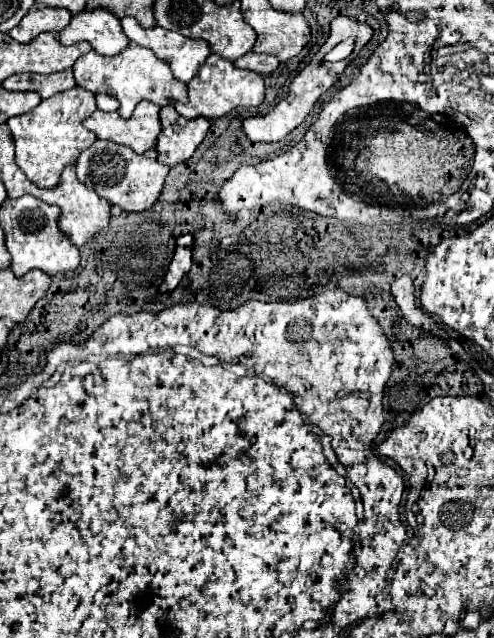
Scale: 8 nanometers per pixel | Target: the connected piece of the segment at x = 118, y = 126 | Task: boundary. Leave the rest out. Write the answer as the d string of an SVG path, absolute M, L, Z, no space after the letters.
M140 101L130 119L120 117L116 111L106 113L96 109L94 115L84 119L84 127L94 131L98 139L108 139L120 145L130 147L136 153L144 153L146 149L156 145L160 133L160 107L150 101Z

